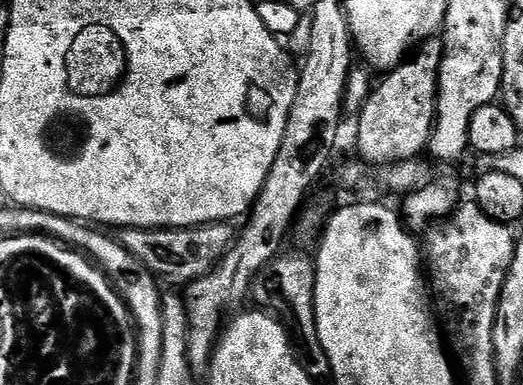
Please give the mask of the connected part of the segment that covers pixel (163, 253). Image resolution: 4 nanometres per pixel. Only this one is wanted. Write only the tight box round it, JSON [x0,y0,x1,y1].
[118,221,238,287]

